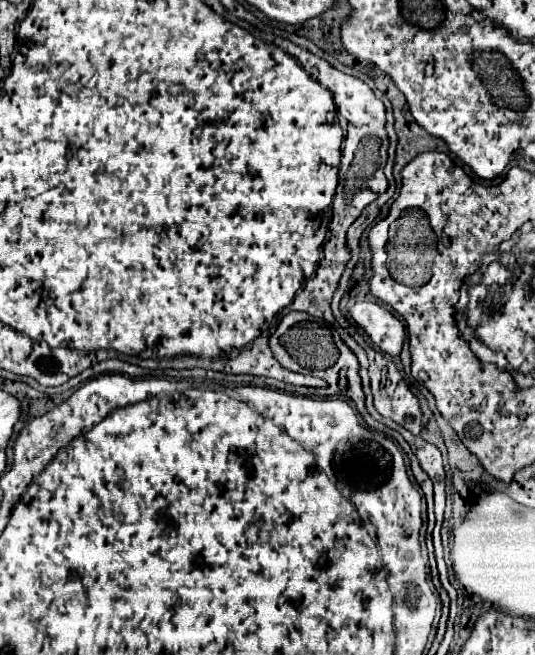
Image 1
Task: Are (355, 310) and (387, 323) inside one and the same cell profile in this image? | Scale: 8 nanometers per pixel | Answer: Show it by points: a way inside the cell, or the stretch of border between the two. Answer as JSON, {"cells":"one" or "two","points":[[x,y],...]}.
{"cells":"one","points":[[375,313]]}

